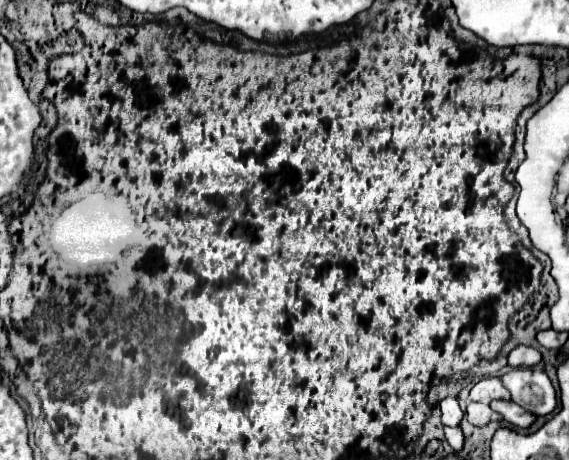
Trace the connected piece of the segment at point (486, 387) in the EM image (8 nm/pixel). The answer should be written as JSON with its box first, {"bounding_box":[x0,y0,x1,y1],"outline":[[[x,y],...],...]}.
{"bounding_box":[470,376,510,404],"outline":[[[498,376],[482,378],[470,392],[470,400],[484,402],[484,404],[490,404],[490,400],[496,400],[496,398],[502,398],[502,400],[510,398],[510,392],[504,388],[504,384]]]}

